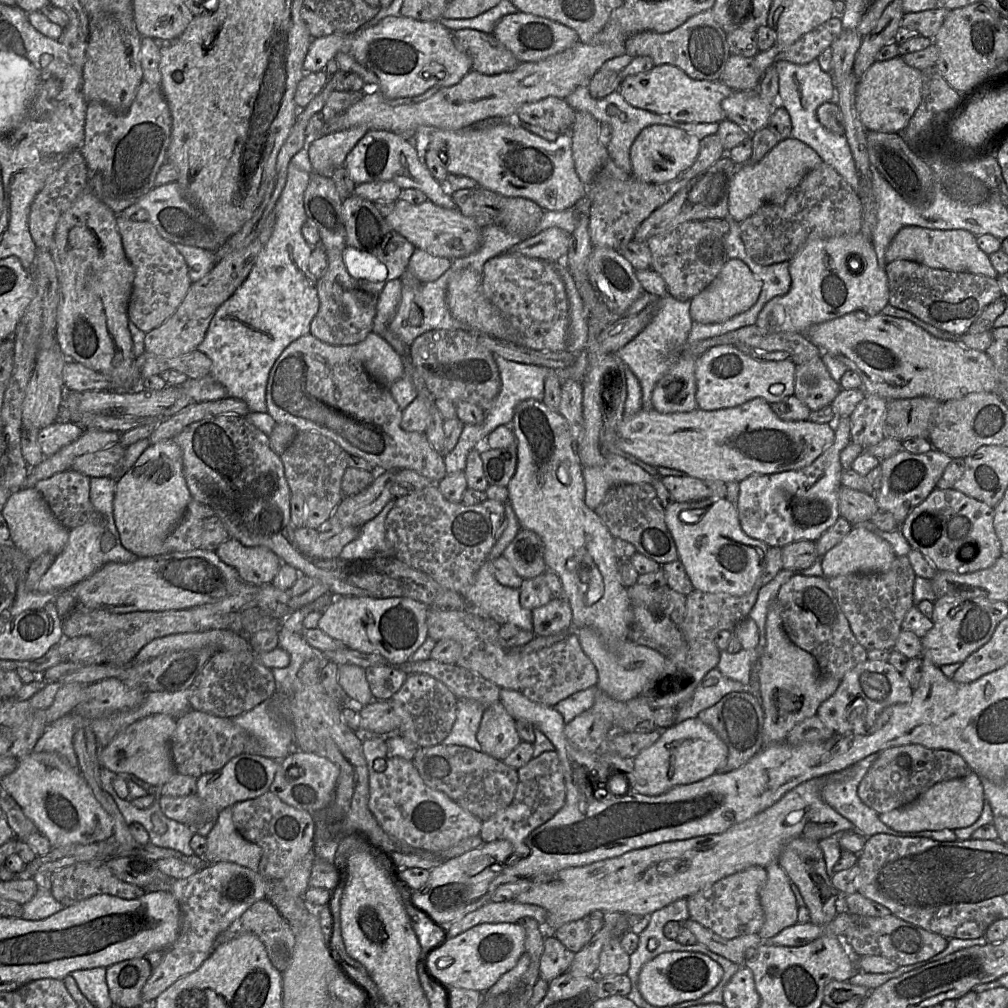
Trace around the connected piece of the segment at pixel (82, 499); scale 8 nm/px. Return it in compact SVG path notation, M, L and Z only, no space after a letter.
M70 469L37 482L33 488L41 493L53 515L68 530L87 522L100 525L104 516L95 510L90 500L90 478Z

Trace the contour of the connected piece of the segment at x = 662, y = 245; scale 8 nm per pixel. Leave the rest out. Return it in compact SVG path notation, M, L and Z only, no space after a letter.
M687 221L654 235L647 241L651 251L651 268L666 283L667 295L679 301L690 301L704 290L728 261L725 237L702 224Z

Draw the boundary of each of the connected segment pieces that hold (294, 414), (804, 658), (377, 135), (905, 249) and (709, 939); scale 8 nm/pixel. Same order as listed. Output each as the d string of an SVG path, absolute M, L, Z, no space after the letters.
M311 334L303 335L291 342L280 354L280 356L275 361L272 366L269 377L267 380L266 387L266 406L267 413L278 423L288 423L293 425L298 432L303 431L316 431L322 435L330 438L341 446L350 455L355 455L364 458L368 461L375 470L398 470L398 469L411 469L432 481L438 483L441 479L445 477L446 468L441 453L435 451L431 444L429 443L426 434L424 432L408 432L405 431L402 426L402 416L403 411L399 408L398 403L393 398L390 390L378 383L373 377L369 375L362 363L357 359L356 356L357 344L353 345L331 345L325 343Z
M777 598L769 607L765 634L766 645L757 672L759 701L764 713L764 747L783 742L796 724L816 715L819 706L833 695L841 681L822 674L815 658L789 639L783 628Z
M370 129L349 152L343 166L348 170L356 185L376 181L392 181L401 189L415 188L424 192L435 205L455 209L451 196L447 195L441 183L436 180L424 161L420 159L413 143L388 130Z
M918 226L901 229L892 239L885 255L886 264L896 260L907 260L932 269L980 274L996 279L999 275L990 262L989 255L977 245L977 237L962 230L932 230Z
M690 918L682 925L694 934L699 944L740 966L743 966L749 959L751 951L763 942L758 934L746 934L733 939L725 939Z

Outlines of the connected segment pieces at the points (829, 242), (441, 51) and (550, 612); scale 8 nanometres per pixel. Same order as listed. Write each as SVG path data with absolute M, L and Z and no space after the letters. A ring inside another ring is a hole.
M861 232L851 236L809 239L790 260L789 291L768 301L760 311L756 325L769 333L805 333L807 329L843 316L855 310L869 315L882 313L889 301L888 278L885 267L878 264L874 246ZM858 255L867 264L860 271L849 269L848 261Z
M387 16L373 26L363 27L352 34L331 34L313 38L303 68L306 73L321 72L339 52L351 55L360 65L373 72L379 79L378 89L389 99L414 97L433 87L457 84L472 71L472 59L456 45L452 32L438 20L420 21L404 16Z
M564 597L552 598L547 604L532 610L532 632L535 636L550 636L572 626L572 610Z

